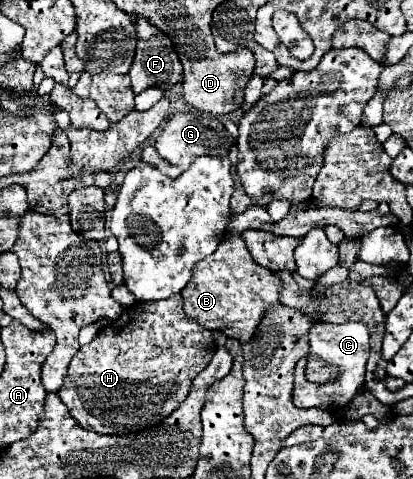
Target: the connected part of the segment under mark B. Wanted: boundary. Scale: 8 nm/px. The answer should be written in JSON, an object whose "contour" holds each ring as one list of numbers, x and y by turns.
{"contour":[[227,236,221,246,205,258,205,262,199,262,193,268,193,278,181,296,183,310,189,320,195,320,207,330,221,330,225,336,245,344,251,340,265,310,279,302,279,292,281,282,271,270,265,270,253,262,243,238]]}

